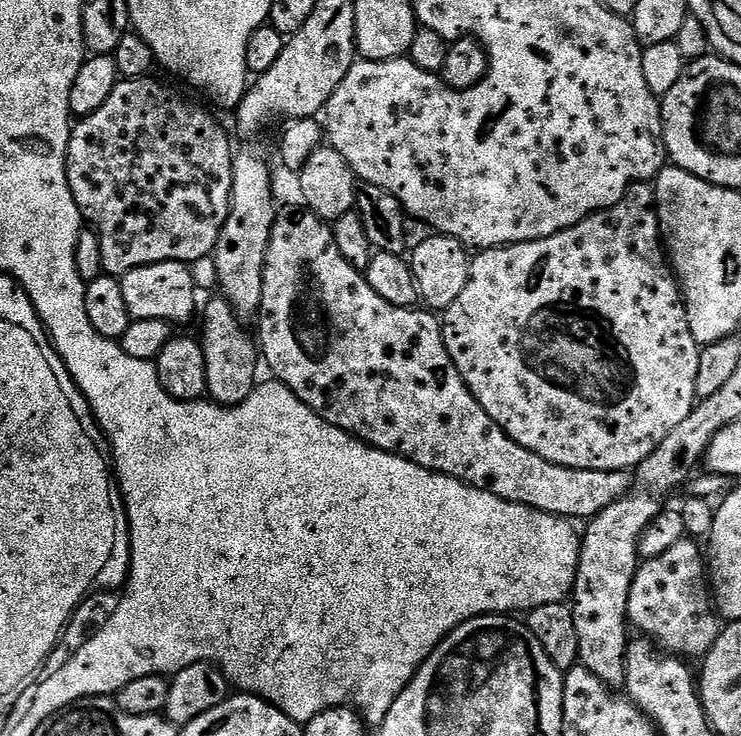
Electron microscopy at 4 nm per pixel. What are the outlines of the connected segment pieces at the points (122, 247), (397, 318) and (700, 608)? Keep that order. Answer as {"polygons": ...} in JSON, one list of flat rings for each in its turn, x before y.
{"polygons":[[[151,75,139,76,137,80,129,80,127,78,121,79,114,86,114,90,110,94,110,98,106,98,106,102,102,102,102,106,98,106,98,110,94,110,94,114,83,117,83,119,81,119,79,123,73,127,72,137,68,143,68,185,74,194,74,202,80,208,81,217,83,217,87,223,88,220,90,223,92,223,89,224,91,231,95,232,96,237,100,239,100,245,102,246,102,266,104,267,104,272,109,276,115,276,117,278,126,275,130,270,141,268,147,264,161,264,167,260,175,260,177,262,193,262,204,257,211,257,213,253,215,253,216,243,220,237,222,226,228,217,228,212,232,209,232,161,234,159,234,147,232,148,231,142,228,141,228,136,226,133,224,133,223,126,220,125,219,122,216,121,206,109,199,108,198,105,191,104,191,102,188,100,183,100,178,93,171,92,171,90,168,88,163,88,158,81,152,79,153,77]],[[281,207,277,211,276,221,272,227,268,253,264,259,264,285,262,286,262,302,258,313,258,321,260,320,258,348,262,353,263,363,265,360,269,370,272,371,269,373,287,386,303,404,310,406,312,412,318,413,323,420,338,426,343,432,350,433,353,438,364,441,369,448,377,448,383,452,401,456,431,472,446,474,450,478,460,480,478,490,486,490,503,500,525,504,527,508,537,508,539,512,549,512,552,516,563,516,576,522,587,522,602,510,606,510,606,506,610,506,628,495,634,480,627,471,611,472,610,470,563,468,554,462,546,462,546,458,518,446,518,442,511,440,490,418,490,414,486,414,486,410,482,410,482,406,478,406,478,402,462,382,462,378,444,345,444,329,441,321,437,317,435,320,432,317,435,315,431,311,421,310,419,307,403,308,386,302,386,298,379,296,368,284,367,275,350,262,346,262,346,258,342,258,342,250,338,250,331,227,319,216,315,216,307,207,299,207]],[[683,538,677,542,676,545,666,550,664,554,660,554,652,559,645,559,643,563,636,569,636,577,634,582,630,586,630,598,628,599,628,622,633,629,640,628,639,635,647,638,665,654,679,654,681,657,689,658,688,656,697,656,697,658,703,657,714,646,714,642,720,636,722,631,722,620,720,616,714,611,713,601,710,599,710,584,706,579,706,556,702,551,702,548,696,544,697,541,692,538]]]}

